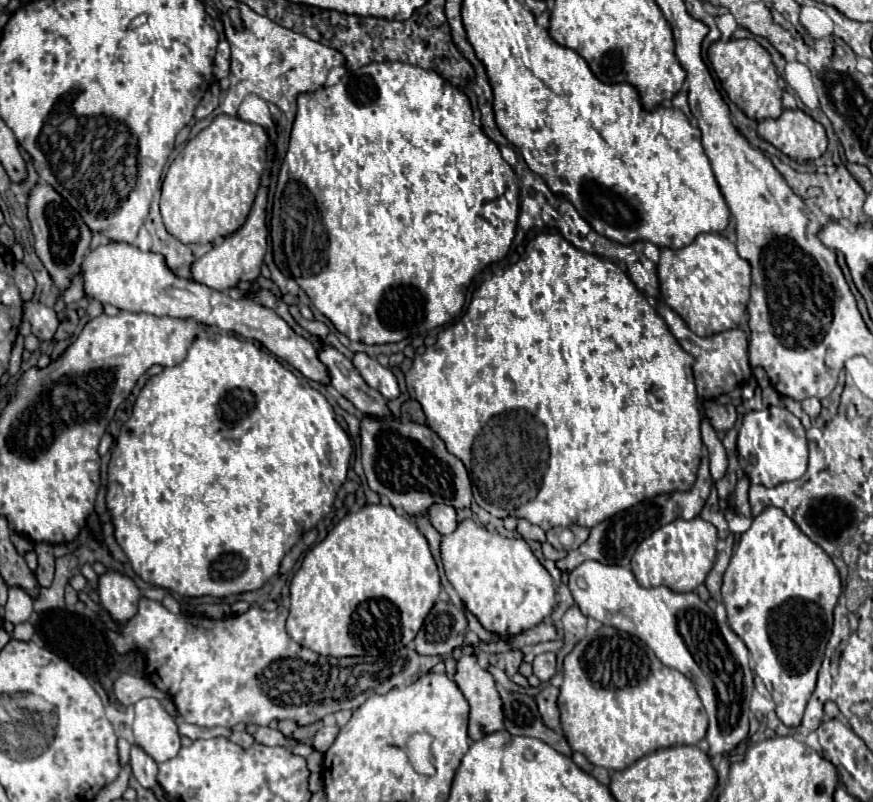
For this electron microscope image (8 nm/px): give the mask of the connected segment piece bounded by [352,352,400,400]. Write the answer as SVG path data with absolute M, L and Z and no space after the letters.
M360 352L360 354L354 354L352 362L358 368L358 372L362 374L362 378L368 382L368 386L378 390L386 400L394 400L400 396L396 376L390 372L390 368L380 366L376 358L370 358L368 354Z

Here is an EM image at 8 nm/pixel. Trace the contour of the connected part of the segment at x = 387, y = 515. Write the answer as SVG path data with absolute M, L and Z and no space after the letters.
M366 504L356 512L350 512L333 526L328 532L328 536L318 542L312 550L308 550L308 554L302 560L302 566L298 568L298 572L294 574L292 582L290 582L290 608L288 608L288 620L286 620L286 630L290 634L290 638L294 642L298 642L304 648L314 650L320 656L378 656L378 654L392 654L400 648L404 648L408 642L414 640L414 636L418 634L426 614L430 612L430 608L434 606L434 602L438 600L438 592L440 592L440 576L438 576L438 568L436 562L430 554L428 542L426 538L420 534L420 530L416 528L416 524L412 520L408 520L406 516L396 514L396 510L391 505L382 504Z

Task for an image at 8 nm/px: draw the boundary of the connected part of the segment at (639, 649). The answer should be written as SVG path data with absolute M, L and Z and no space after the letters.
M612 626L584 636L564 658L558 710L570 748L608 770L622 770L660 748L698 744L706 736L706 710L692 682L666 668L640 638Z

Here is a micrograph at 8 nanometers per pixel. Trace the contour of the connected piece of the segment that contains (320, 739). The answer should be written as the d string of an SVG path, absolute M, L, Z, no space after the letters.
M322 728L318 734L316 734L316 738L314 738L314 748L316 750L320 750L320 752L324 752L330 744L332 744L332 740L336 738L336 732L332 730L332 728Z

